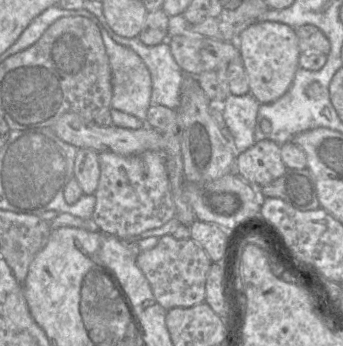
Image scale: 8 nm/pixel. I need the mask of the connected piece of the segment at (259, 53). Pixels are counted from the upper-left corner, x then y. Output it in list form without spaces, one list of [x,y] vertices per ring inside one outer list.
[[[261,22],[246,28],[236,40],[240,60],[249,79],[251,94],[260,104],[278,100],[290,88],[299,66],[300,51],[295,29],[278,22]]]

